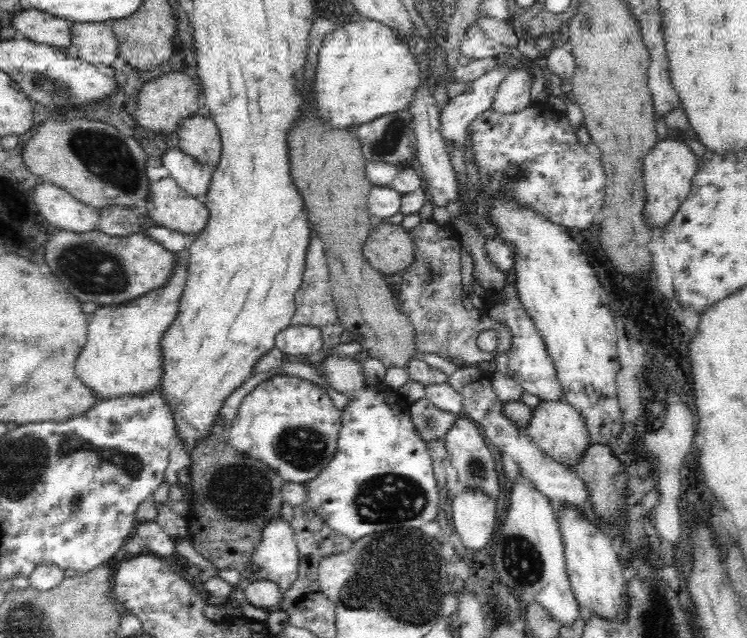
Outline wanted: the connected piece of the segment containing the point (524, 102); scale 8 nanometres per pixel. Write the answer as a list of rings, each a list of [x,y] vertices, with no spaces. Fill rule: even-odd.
[[[512,69],[501,82],[491,110],[512,114],[513,112],[520,112],[532,104],[530,90],[532,89],[533,78],[529,74],[529,69]]]

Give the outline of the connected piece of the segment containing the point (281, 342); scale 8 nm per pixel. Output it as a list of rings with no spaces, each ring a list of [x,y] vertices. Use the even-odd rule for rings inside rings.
[[[289,325],[276,336],[275,347],[285,356],[307,357],[322,348],[321,331],[312,326]]]

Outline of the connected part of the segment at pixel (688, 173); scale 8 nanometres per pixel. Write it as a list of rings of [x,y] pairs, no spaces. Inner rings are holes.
[[[666,136],[658,140],[645,156],[643,171],[647,194],[647,203],[643,210],[645,221],[652,229],[664,228],[691,190],[694,175],[697,173],[697,157],[688,143]]]

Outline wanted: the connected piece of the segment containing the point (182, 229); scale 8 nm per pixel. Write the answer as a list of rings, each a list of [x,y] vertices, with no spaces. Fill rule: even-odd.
[[[170,177],[149,181],[149,196],[146,197],[145,202],[147,214],[156,225],[165,226],[182,234],[194,233],[197,235],[205,228],[209,217],[209,210],[204,203],[196,201],[196,197],[181,189],[177,182]]]

